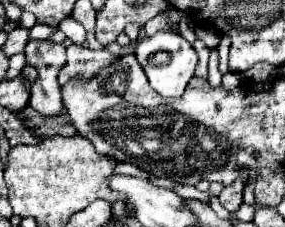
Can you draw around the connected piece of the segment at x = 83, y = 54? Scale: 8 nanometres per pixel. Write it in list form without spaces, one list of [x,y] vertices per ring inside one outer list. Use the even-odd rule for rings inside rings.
[[[70,45],[68,47],[68,63],[62,67],[58,75],[58,83],[64,85],[70,79],[82,79],[88,81],[98,75],[98,71],[106,65],[110,65],[114,57],[106,49],[84,49],[82,45]]]

